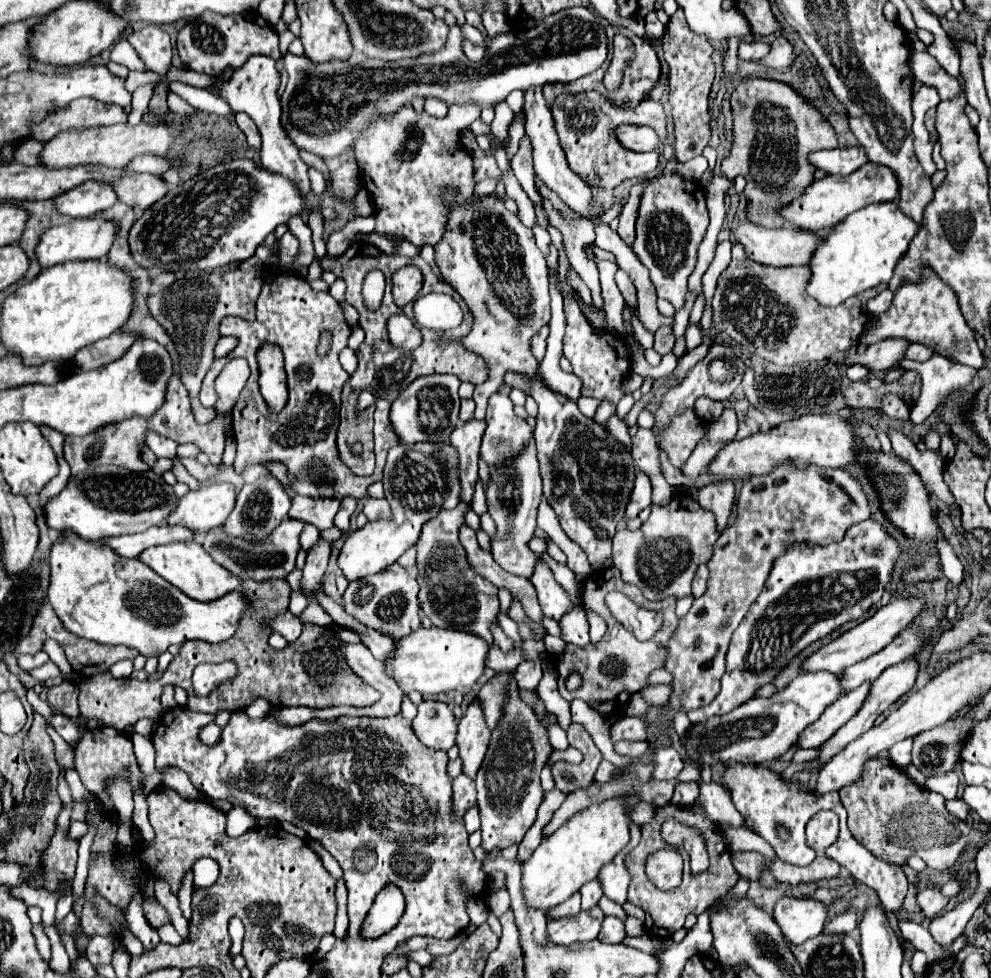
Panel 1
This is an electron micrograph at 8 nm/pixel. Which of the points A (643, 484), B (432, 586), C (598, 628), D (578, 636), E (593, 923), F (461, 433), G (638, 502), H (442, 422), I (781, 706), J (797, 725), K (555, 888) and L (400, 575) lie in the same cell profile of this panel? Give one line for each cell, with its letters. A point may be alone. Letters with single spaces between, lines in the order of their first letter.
A G
B
C
D
E
F
H
I J
K
L

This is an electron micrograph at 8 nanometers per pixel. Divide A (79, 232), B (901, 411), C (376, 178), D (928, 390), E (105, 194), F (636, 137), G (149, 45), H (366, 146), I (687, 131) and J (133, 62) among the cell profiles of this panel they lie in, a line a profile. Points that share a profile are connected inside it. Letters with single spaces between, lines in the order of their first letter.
A
B
C H
D
E
F
G
I
J

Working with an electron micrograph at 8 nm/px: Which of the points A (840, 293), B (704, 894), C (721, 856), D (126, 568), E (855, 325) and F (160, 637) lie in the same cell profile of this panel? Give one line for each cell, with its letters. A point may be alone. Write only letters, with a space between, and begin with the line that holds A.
A
B C
D F
E

